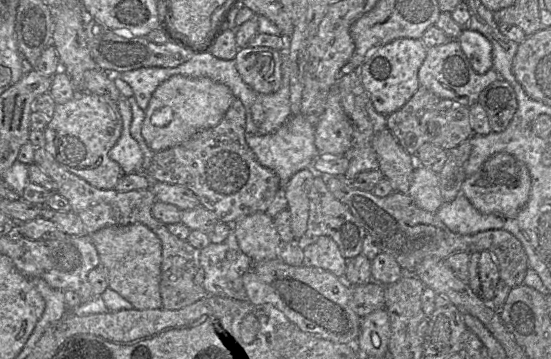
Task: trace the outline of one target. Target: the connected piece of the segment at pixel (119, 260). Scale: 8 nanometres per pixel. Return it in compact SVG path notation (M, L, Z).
M142 223L104 227L89 236L106 272L108 287L138 310L162 307L160 294L162 245L157 235Z

